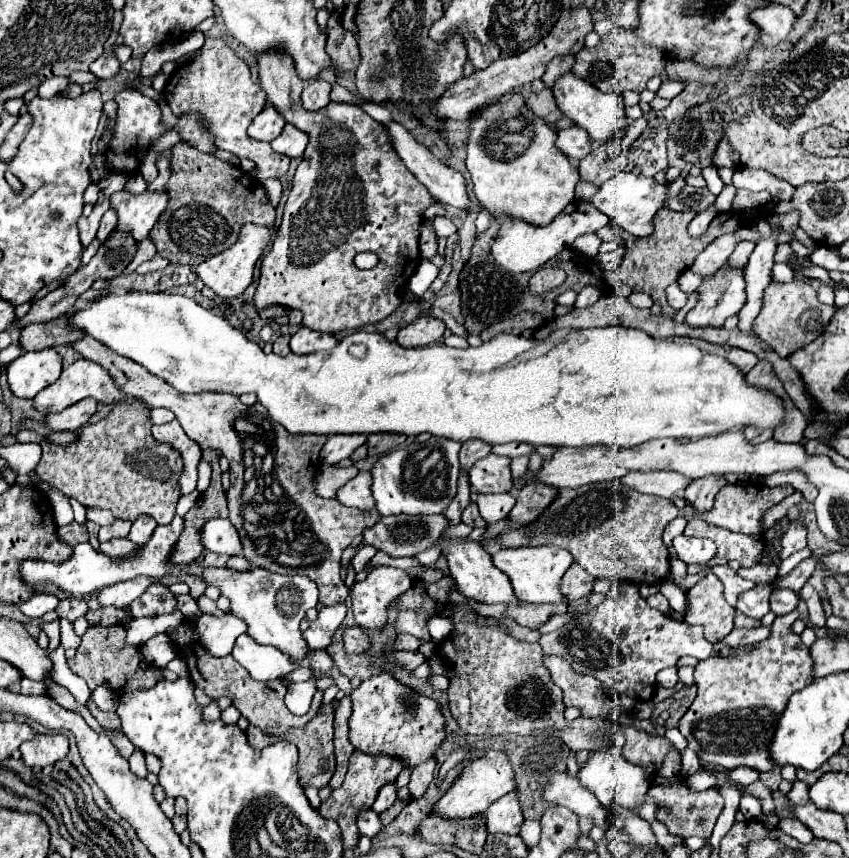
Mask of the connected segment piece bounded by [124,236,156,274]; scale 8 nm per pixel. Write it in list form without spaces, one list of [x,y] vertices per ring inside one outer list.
[[[148,236],[146,240],[138,242],[138,252],[136,252],[134,260],[130,262],[130,266],[124,270],[124,274],[130,274],[130,272],[134,272],[134,270],[136,270],[136,266],[140,266],[142,262],[150,260],[154,254],[156,254],[156,244],[154,244],[154,242],[152,242],[152,238]]]

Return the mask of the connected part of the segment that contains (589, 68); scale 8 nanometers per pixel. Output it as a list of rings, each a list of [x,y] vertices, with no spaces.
[[[616,26],[614,32],[606,34],[600,38],[600,44],[594,48],[584,48],[582,52],[576,54],[576,64],[572,68],[572,72],[580,78],[584,78],[586,82],[594,84],[598,90],[604,92],[614,92],[614,94],[622,94],[626,90],[634,90],[634,92],[642,92],[646,88],[646,82],[654,76],[660,76],[662,70],[666,66],[666,58],[662,56],[660,50],[654,50],[646,44],[642,44],[632,30],[620,28]]]

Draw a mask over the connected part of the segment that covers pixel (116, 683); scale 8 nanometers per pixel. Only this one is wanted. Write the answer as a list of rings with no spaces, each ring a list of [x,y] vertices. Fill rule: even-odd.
[[[122,624],[90,626],[82,636],[82,644],[76,650],[76,656],[68,660],[68,666],[76,676],[86,680],[90,690],[94,690],[96,686],[106,686],[118,696],[126,696],[136,690],[152,688],[156,682],[164,680],[164,674],[160,668],[146,664],[138,646],[126,644],[126,628]]]

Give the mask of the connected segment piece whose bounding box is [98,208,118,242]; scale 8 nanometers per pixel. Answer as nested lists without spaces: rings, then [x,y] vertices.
[[[110,208],[110,210],[102,216],[102,220],[100,220],[100,228],[98,228],[98,238],[100,238],[100,242],[104,242],[104,240],[108,238],[108,234],[114,230],[116,222],[118,222],[118,214]]]

